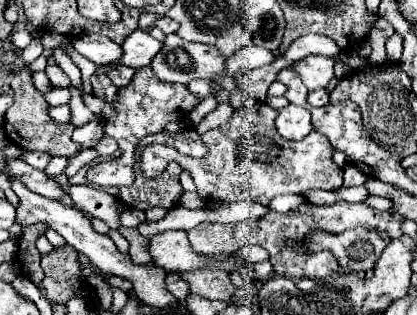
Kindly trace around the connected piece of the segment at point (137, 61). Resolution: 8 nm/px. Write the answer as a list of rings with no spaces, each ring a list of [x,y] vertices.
[[[136,29],[132,35],[126,37],[126,41],[120,45],[122,47],[122,57],[112,63],[112,65],[104,65],[100,67],[102,73],[108,73],[112,71],[114,67],[118,65],[126,65],[126,67],[134,67],[134,69],[140,69],[140,67],[146,67],[152,63],[152,57],[154,53],[160,51],[160,41],[156,41],[152,35]]]

